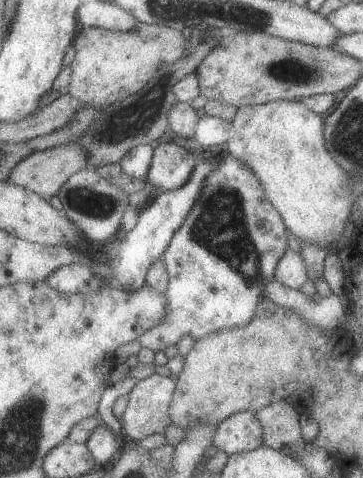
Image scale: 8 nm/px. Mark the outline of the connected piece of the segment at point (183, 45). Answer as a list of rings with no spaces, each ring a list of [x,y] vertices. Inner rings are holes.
[[[141,23],[130,32],[82,27],[74,42],[74,58],[69,93],[85,105],[107,107],[140,92],[164,64],[184,58],[188,42],[181,30]]]

